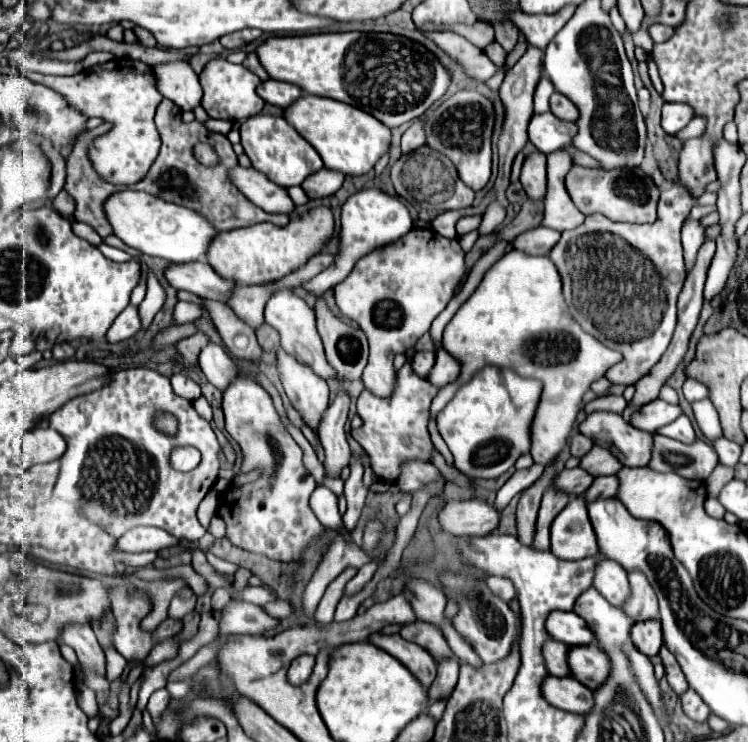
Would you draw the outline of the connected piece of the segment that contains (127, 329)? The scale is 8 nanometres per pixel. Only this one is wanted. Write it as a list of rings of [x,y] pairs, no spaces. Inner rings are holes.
[[[128,305],[124,313],[120,313],[118,319],[112,323],[112,329],[106,334],[106,338],[109,343],[119,343],[133,337],[140,329],[142,329],[142,319],[138,307]]]

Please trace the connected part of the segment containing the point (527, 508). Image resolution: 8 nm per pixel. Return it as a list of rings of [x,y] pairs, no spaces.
[[[552,465],[546,467],[544,475],[524,491],[524,495],[520,497],[518,503],[518,511],[516,511],[516,529],[518,529],[518,539],[520,543],[532,547],[534,543],[534,533],[536,533],[536,517],[538,517],[538,507],[540,507],[540,499],[542,493],[548,489],[548,483],[554,475]]]

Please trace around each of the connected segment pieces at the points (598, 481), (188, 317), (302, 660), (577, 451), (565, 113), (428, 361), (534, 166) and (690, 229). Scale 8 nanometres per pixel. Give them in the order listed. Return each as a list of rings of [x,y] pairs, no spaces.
[[[616,475],[596,477],[594,483],[590,485],[590,489],[586,491],[586,499],[592,501],[592,499],[598,499],[598,497],[616,497],[618,487],[620,487],[620,481],[618,481]]]
[[[178,301],[176,309],[174,309],[174,322],[176,324],[190,323],[194,319],[198,319],[198,317],[200,317],[200,307],[198,305]]]
[[[300,655],[292,661],[290,669],[288,669],[288,683],[290,685],[302,685],[308,681],[308,677],[312,675],[312,667],[314,667],[314,657],[312,655]]]
[[[574,433],[570,441],[570,451],[574,457],[584,457],[594,447],[594,441],[582,433]]]
[[[558,91],[552,93],[550,97],[550,111],[564,121],[576,121],[578,119],[578,107],[564,95],[560,95]]]
[[[418,351],[412,359],[412,369],[420,375],[420,377],[428,377],[428,373],[432,371],[436,363],[436,353],[434,351]]]
[[[536,151],[530,157],[526,157],[520,181],[530,199],[544,201],[546,195],[546,155],[544,153]]]
[[[686,219],[682,225],[682,247],[684,247],[684,259],[686,259],[686,269],[694,263],[698,247],[704,243],[704,233],[706,227],[700,227],[700,221],[696,219]]]

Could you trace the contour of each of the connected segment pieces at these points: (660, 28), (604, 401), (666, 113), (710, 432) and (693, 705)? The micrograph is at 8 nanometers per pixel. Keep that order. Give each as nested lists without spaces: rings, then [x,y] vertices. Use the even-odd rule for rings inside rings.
[[[652,25],[648,33],[652,35],[654,43],[658,43],[658,41],[668,41],[668,39],[674,35],[674,27],[668,27],[668,25]]]
[[[604,395],[586,405],[586,413],[592,411],[616,411],[622,413],[626,409],[626,399],[622,395]]]
[[[664,103],[662,107],[662,129],[668,135],[682,131],[690,119],[694,119],[694,109],[686,103]]]
[[[704,399],[704,401],[694,403],[692,409],[694,409],[696,421],[698,421],[698,425],[704,431],[704,435],[706,435],[708,441],[712,441],[714,437],[720,437],[722,435],[718,413],[716,413],[716,407],[712,407],[712,401],[710,399]]]
[[[688,689],[686,693],[680,695],[680,701],[682,701],[684,713],[686,713],[690,719],[694,719],[694,721],[708,721],[710,709],[708,709],[708,705],[700,699],[700,695],[696,695],[696,691]]]

